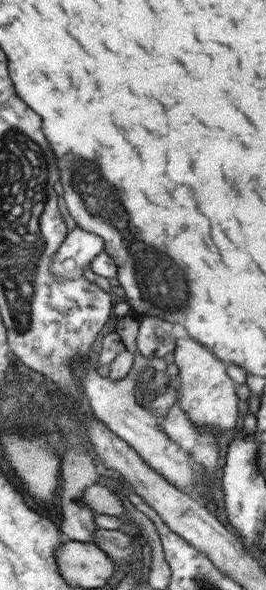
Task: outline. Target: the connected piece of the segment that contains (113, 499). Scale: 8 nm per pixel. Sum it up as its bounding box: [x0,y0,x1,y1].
[81,482,132,522]

